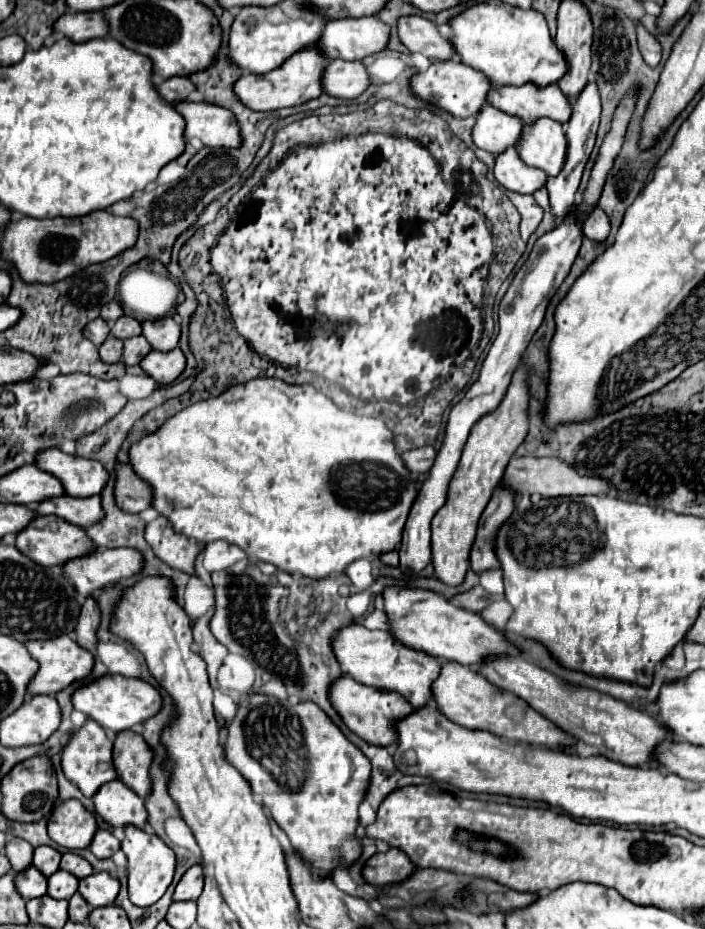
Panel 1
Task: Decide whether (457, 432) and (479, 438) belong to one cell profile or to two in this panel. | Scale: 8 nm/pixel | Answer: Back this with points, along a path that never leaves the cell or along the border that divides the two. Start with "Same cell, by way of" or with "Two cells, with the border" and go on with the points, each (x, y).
Two cells, with the border (449, 487), (450, 481), (458, 468), (464, 445), (466, 445), (474, 425), (481, 422), (482, 417), (498, 409), (507, 391)

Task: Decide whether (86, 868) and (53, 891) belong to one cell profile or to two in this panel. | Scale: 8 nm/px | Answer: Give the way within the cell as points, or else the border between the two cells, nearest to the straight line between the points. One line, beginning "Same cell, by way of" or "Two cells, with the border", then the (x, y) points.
Two cells, with the border (59, 870), (68, 871), (68, 873), (75, 875), (79, 880)

